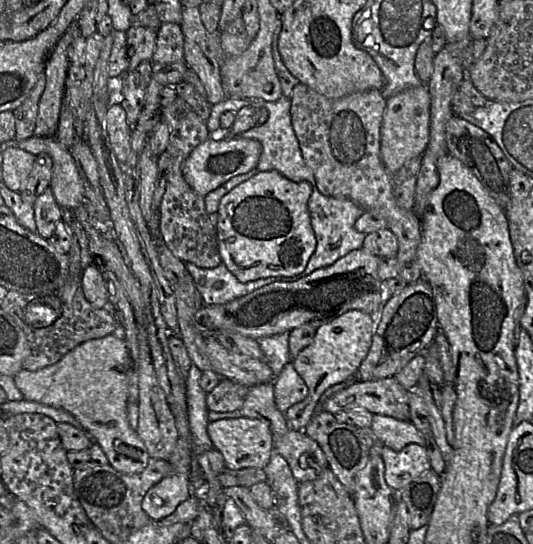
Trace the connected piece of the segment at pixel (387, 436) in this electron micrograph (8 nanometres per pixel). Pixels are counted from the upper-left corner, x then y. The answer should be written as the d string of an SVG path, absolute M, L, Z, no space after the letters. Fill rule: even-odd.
M373 414L370 428L382 445L396 451L412 443L426 446L426 435L419 432L410 421Z

